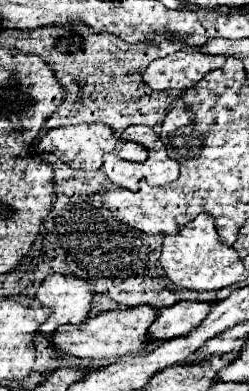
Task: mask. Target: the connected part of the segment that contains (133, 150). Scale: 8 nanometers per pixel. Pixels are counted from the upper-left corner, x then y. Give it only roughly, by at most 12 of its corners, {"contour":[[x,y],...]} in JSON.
{"contour":[[105,122],[53,128],[39,150],[75,170],[99,170],[107,152],[145,162],[141,144]]}

